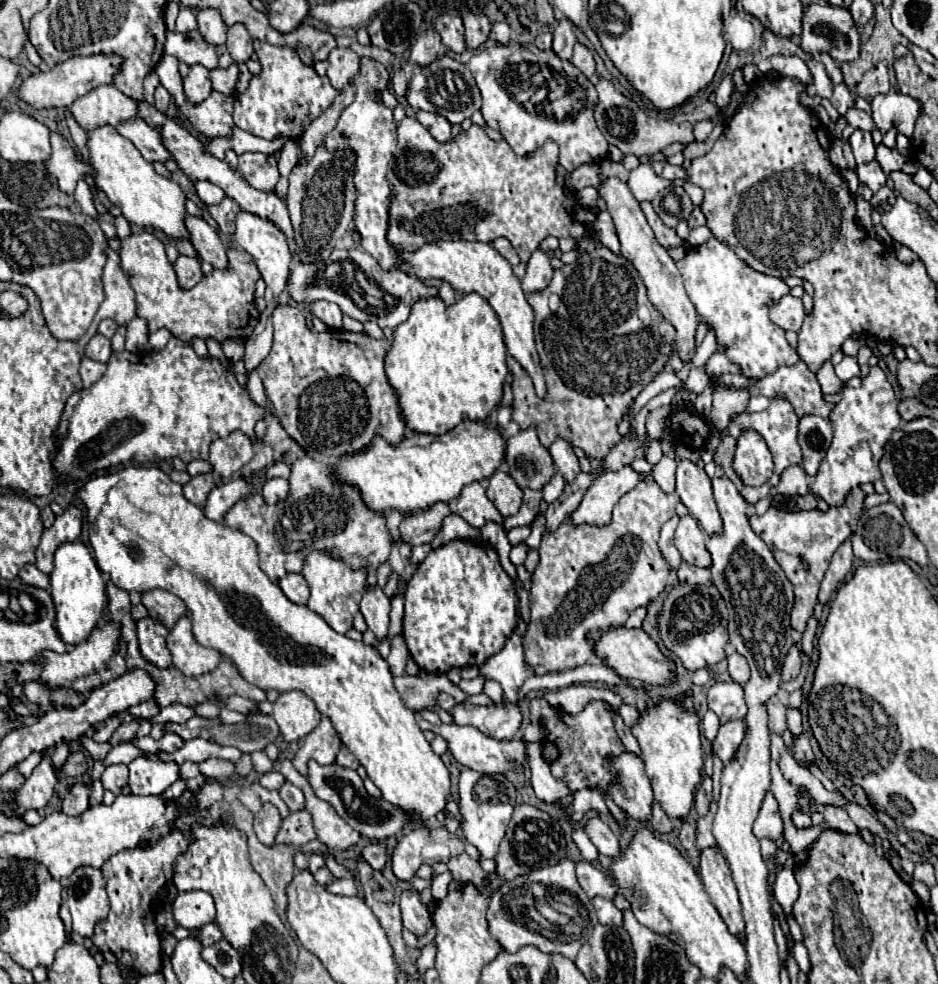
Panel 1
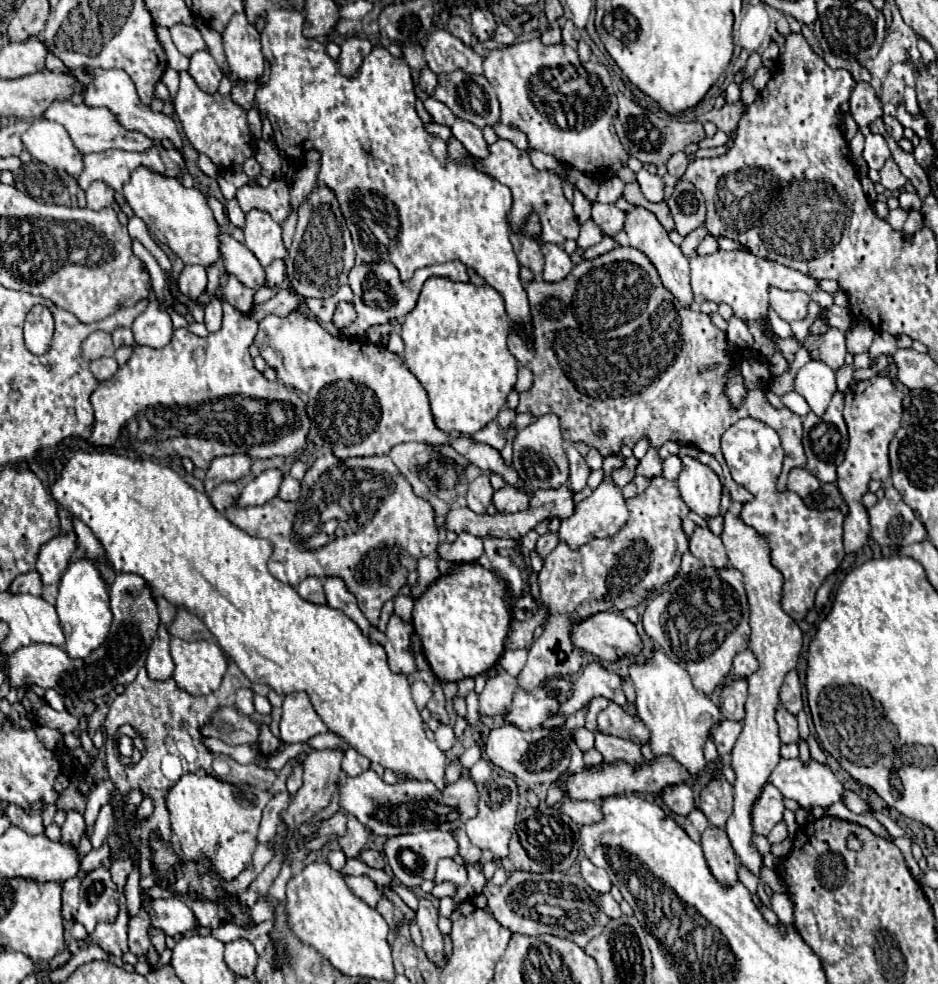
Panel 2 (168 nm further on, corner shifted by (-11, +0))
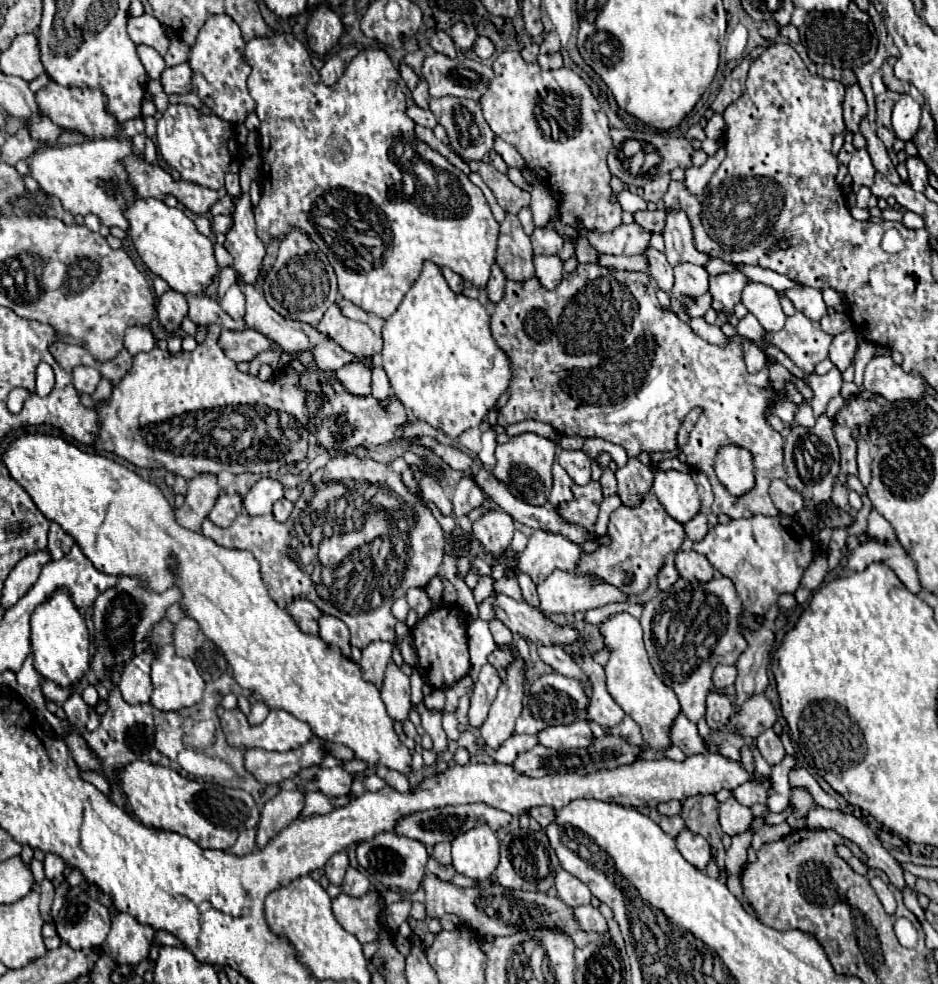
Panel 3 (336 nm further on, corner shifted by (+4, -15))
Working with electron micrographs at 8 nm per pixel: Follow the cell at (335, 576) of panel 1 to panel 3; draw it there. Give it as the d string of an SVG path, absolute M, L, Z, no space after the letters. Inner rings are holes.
M321 612L319 616L319 636L329 642L329 644L335 644L341 648L341 652L345 656L351 656L351 646L349 646L349 630L347 626L337 620L335 616L329 616L325 612Z

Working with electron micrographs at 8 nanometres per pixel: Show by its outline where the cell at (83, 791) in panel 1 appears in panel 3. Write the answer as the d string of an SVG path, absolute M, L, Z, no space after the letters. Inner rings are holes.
M45 854L45 876L55 886L59 886L61 880L63 880L63 868L65 868L65 862L61 860L61 856L57 856L57 854Z

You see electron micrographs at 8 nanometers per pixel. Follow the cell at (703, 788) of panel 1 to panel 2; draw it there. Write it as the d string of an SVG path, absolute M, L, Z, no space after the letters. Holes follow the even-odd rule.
M720 777L710 781L698 799L698 809L702 809L702 813L708 817L708 821L716 827L724 827L726 819L732 815L734 809L734 789L732 785Z

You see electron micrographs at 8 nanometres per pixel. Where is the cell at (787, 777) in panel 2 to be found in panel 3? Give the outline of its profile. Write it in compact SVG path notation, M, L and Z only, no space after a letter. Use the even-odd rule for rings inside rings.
M761 778L761 780L747 780L745 784L737 786L733 790L733 796L745 804L745 806L753 806L753 804L765 804L767 802L767 792L771 788L769 778Z

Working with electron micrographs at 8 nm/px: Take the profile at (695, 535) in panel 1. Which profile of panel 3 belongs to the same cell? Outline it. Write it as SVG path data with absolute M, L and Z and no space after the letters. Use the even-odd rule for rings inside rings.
M679 550L675 554L675 566L679 570L679 576L689 582L709 582L713 578L713 566L709 560L693 550Z

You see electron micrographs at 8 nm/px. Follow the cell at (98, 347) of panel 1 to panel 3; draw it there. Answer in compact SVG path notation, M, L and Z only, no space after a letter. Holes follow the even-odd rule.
M55 342L51 344L51 354L53 358L59 362L59 366L63 366L63 370L73 372L73 368L77 366L95 366L95 358L77 344L63 344L63 342Z

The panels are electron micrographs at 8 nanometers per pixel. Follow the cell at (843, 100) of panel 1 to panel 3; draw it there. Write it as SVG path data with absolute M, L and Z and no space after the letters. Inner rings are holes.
M857 84L855 86L849 86L847 88L847 94L845 94L845 102L843 102L845 128L851 134L859 132L859 124L865 118L865 114L867 114L867 102L865 102L865 96L863 96L861 88Z

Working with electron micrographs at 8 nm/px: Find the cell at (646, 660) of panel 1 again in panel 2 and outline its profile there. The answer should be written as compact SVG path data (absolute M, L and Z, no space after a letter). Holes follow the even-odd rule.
M600 611L572 625L572 643L580 649L594 653L598 659L616 661L626 653L640 653L642 639L620 613Z

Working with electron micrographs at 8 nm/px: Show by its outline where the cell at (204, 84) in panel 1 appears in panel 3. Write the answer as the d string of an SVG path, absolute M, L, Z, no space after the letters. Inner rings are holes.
M183 62L179 66L167 68L161 74L163 90L167 94L189 94L189 92L193 92L191 78L193 78L193 70L189 68L189 62Z

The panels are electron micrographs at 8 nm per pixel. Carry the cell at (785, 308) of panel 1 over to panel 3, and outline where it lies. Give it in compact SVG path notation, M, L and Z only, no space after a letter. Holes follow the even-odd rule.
M749 282L743 290L743 304L767 332L779 332L785 326L787 316L783 314L779 294L773 288Z

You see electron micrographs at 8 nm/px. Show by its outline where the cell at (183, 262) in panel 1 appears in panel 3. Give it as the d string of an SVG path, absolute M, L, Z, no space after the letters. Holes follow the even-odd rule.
M167 290L161 298L159 298L159 320L161 324L169 330L175 332L181 324L181 320L187 316L187 300L181 292L175 290Z

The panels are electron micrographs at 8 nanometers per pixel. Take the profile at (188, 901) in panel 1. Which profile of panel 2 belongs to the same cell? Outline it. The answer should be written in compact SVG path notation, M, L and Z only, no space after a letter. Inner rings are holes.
M150 899L148 901L150 927L164 931L164 935L182 935L194 927L198 921L190 907L180 899Z

